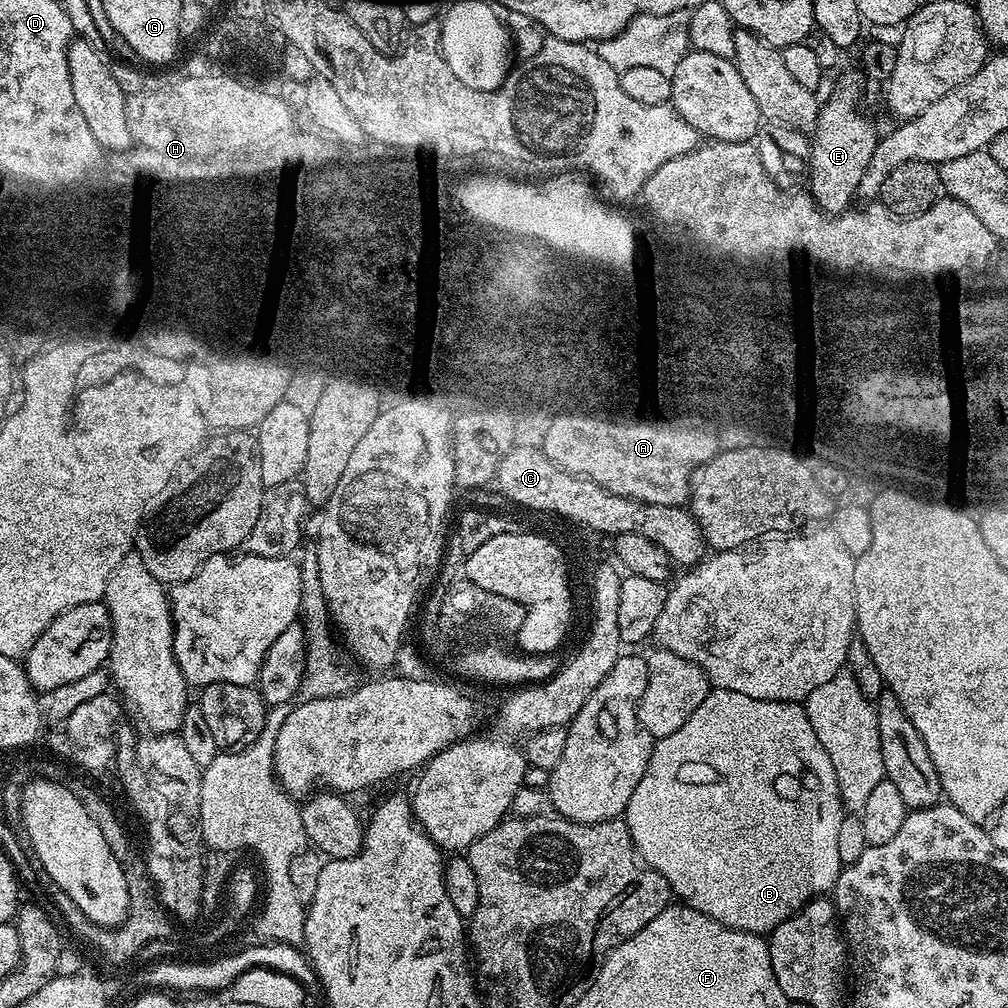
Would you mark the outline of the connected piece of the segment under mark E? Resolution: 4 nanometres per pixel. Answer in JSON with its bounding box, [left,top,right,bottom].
[810,80,878,214]

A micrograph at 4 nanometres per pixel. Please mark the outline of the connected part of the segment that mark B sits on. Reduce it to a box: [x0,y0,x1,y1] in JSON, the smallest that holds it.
[622,688,845,934]

